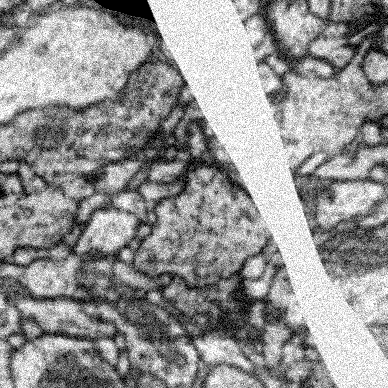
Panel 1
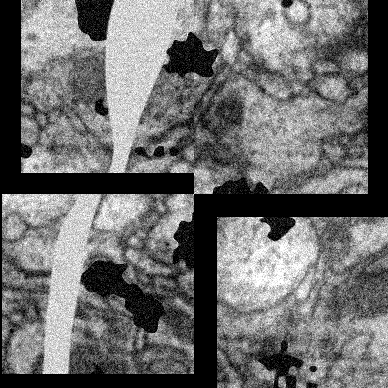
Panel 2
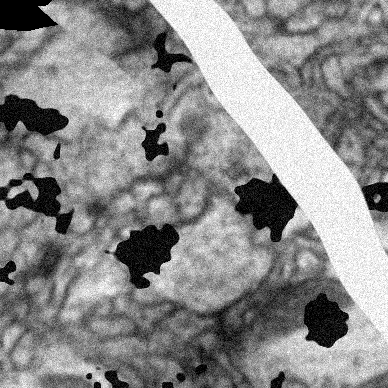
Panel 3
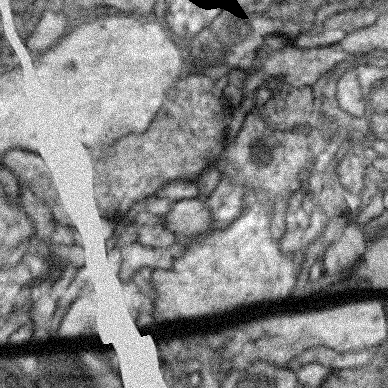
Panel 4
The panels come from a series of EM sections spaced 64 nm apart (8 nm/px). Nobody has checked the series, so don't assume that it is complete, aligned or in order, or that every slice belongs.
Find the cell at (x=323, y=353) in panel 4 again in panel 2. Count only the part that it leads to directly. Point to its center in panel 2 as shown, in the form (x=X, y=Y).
(x=307, y=347)

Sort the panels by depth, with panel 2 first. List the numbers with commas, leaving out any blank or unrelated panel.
2, 1, 3, 4

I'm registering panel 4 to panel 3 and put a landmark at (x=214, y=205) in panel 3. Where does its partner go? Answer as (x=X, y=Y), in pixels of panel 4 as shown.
(x=249, y=207)

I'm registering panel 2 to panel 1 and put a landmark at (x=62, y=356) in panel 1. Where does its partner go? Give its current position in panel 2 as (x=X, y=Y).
(x=82, y=337)

